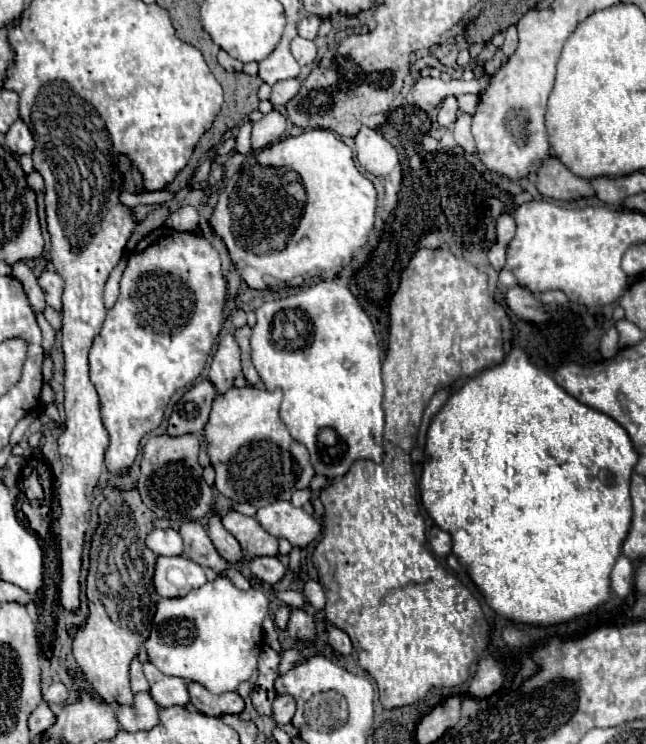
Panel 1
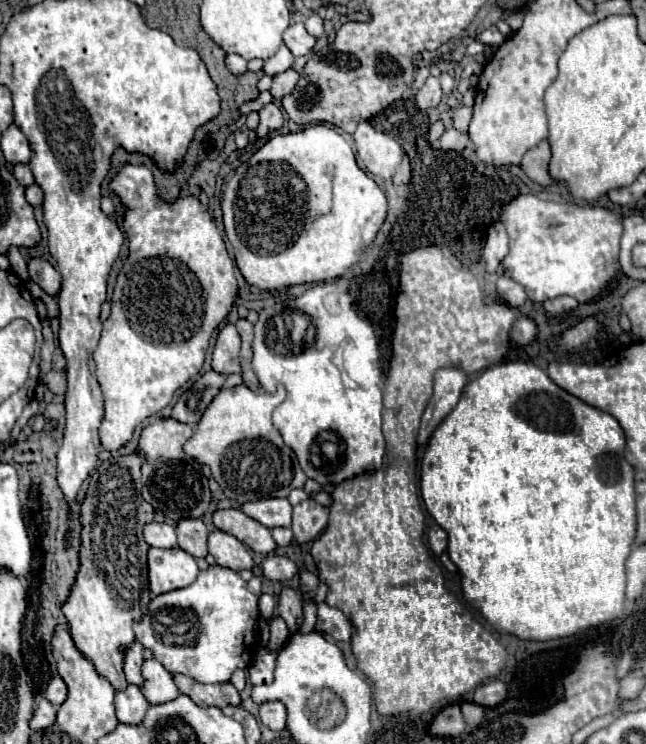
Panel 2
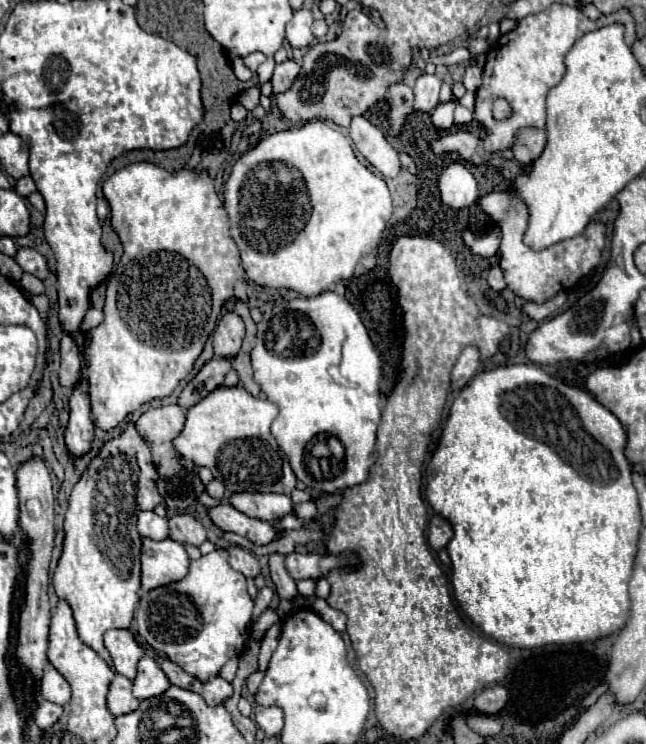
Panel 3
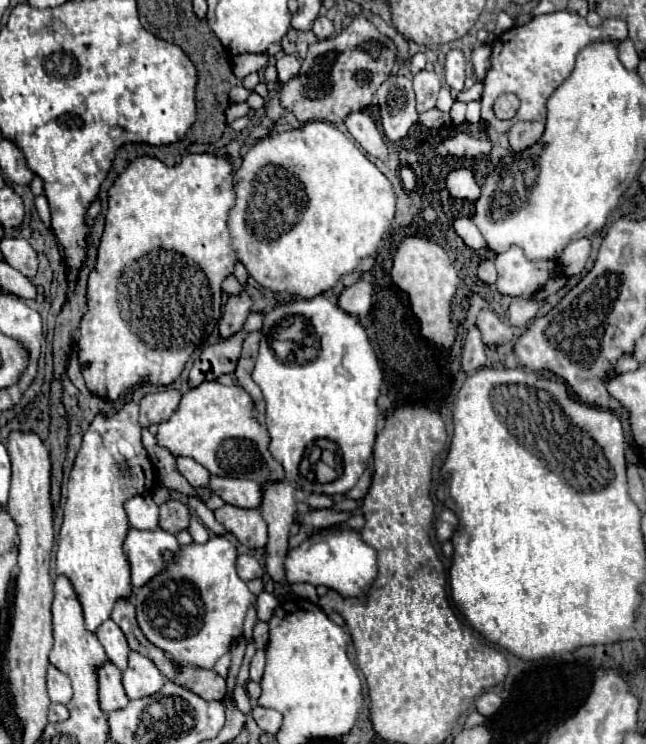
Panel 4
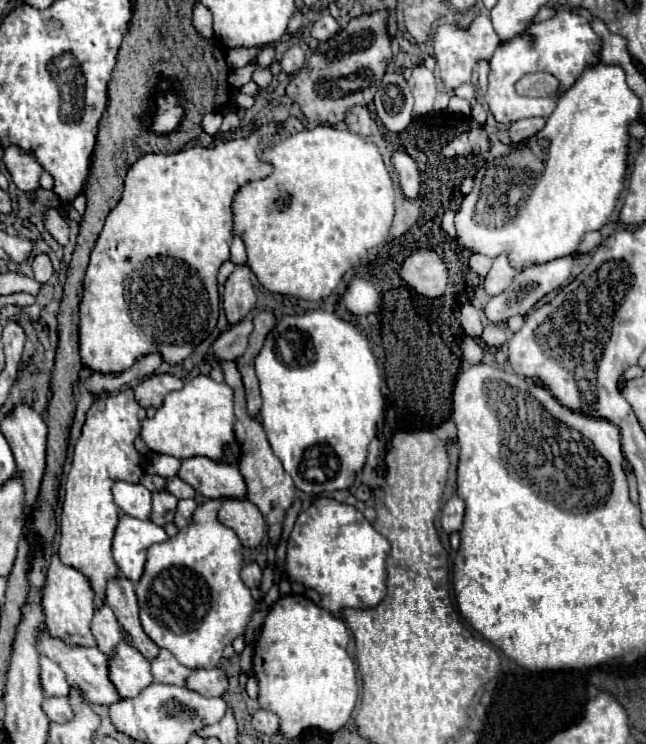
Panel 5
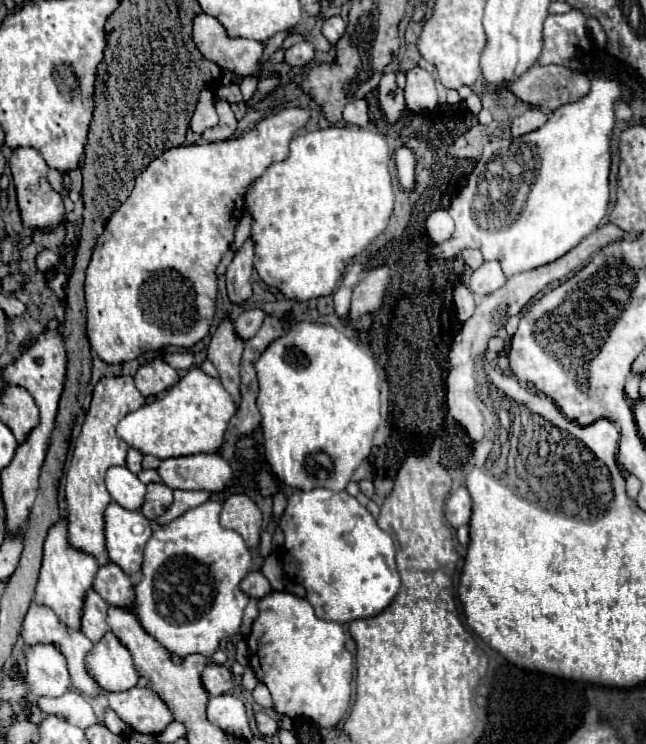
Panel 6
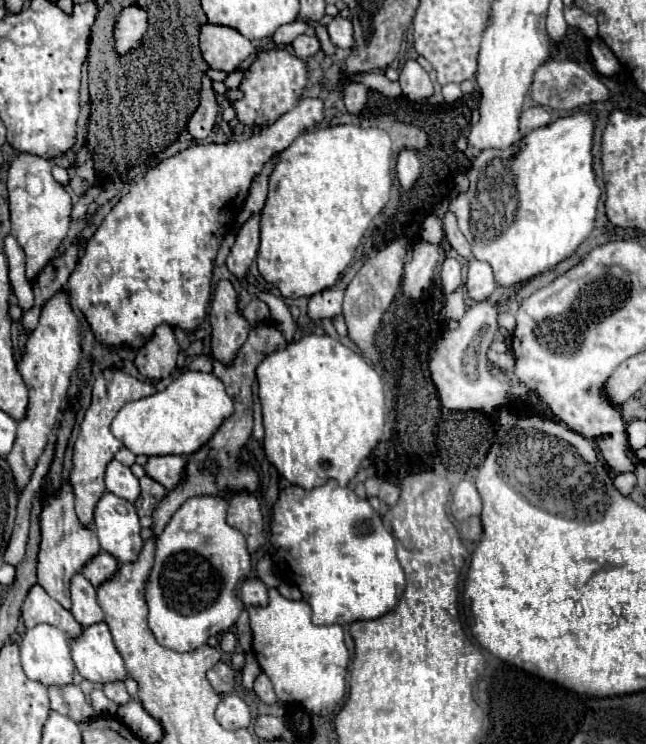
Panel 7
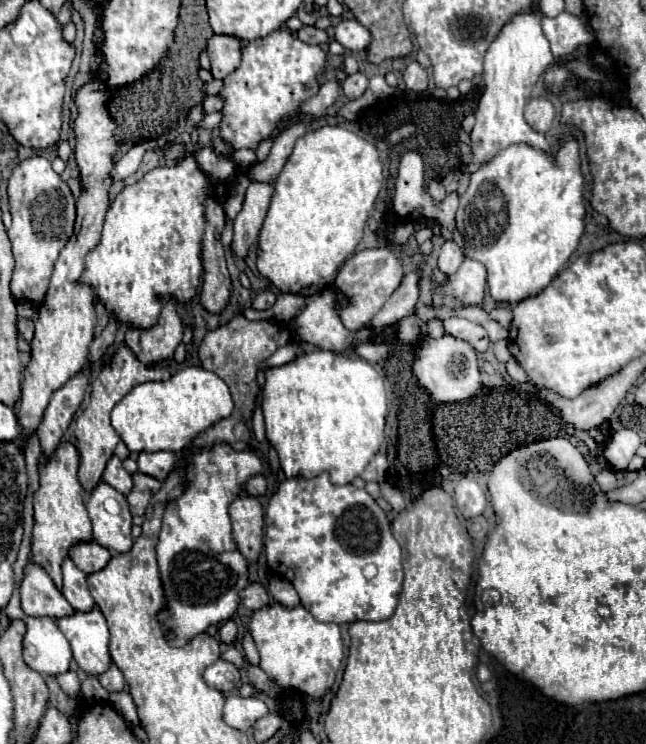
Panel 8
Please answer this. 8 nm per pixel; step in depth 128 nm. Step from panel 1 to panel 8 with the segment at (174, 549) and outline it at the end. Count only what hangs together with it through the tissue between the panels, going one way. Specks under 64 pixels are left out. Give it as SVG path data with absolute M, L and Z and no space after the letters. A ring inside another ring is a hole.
M112 456L106 464L106 470L102 474L102 480L108 482L112 488L116 488L122 494L128 494L132 488L132 478L130 474L122 468L122 462L118 460L118 456Z

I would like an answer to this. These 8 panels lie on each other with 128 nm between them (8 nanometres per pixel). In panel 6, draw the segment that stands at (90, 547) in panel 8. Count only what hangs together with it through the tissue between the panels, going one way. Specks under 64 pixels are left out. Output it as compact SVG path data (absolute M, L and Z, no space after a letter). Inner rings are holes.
M108 562L98 568L94 576L94 590L110 604L110 606L122 606L132 608L134 606L134 584L124 570Z

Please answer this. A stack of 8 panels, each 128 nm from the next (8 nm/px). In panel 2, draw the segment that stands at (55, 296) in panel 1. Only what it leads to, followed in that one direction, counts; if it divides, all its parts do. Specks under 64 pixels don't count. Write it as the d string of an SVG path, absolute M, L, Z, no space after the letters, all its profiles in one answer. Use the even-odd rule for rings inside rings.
M30 258L28 260L28 274L30 274L32 282L36 282L36 284L40 284L44 288L44 292L48 292L50 296L58 294L58 290L62 286L62 278L48 260Z

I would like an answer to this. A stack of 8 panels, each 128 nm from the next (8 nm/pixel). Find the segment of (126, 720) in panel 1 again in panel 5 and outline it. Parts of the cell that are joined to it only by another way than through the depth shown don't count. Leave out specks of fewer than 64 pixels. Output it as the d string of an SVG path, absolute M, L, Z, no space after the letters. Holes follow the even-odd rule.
M40 624L40 632L38 632L38 652L48 656L50 660L56 660L60 664L60 668L66 674L66 680L70 686L76 686L84 698L90 704L104 704L110 706L116 700L120 700L116 688L112 688L112 682L108 680L108 656L102 654L98 648L88 648L88 646L74 646L74 644L66 644L60 638L54 638L48 634L46 624Z

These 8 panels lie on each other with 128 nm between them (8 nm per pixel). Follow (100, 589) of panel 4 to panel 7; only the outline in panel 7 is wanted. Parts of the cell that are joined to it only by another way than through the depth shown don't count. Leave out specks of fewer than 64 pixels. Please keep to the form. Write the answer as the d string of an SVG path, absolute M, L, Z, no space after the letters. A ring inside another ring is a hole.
M104 370L104 376L98 376L92 388L92 404L86 410L86 416L80 424L80 434L74 444L74 468L70 472L70 484L76 496L76 512L84 526L92 524L92 512L100 496L104 494L104 470L106 464L114 458L114 454L124 446L114 434L110 432L110 422L114 420L116 412L128 402L138 400L140 396L150 396L156 392L156 382L152 380L138 380L134 376L128 376L122 370Z

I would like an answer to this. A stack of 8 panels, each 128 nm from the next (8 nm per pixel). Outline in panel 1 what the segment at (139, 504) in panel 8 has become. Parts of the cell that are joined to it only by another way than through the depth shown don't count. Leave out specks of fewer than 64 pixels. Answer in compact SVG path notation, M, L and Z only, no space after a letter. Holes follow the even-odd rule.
M184 522L180 526L180 536L184 540L184 556L194 560L200 566L210 566L216 574L226 574L232 578L234 585L241 590L252 588L249 582L232 564L228 564L216 552L212 540L208 538L204 526L200 522Z

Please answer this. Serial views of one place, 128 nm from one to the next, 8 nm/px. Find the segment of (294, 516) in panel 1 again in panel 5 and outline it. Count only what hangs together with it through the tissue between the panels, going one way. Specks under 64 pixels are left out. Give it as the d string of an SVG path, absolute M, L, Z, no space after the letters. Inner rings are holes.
M206 456L182 460L176 476L206 498L226 500L246 496L246 484L240 470L232 464L214 462Z

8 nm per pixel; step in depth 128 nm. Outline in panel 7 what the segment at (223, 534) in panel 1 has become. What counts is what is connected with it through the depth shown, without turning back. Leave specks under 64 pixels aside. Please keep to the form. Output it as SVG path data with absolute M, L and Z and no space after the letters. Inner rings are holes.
M252 578L242 584L240 598L246 606L266 606L268 604L268 590L260 578Z

